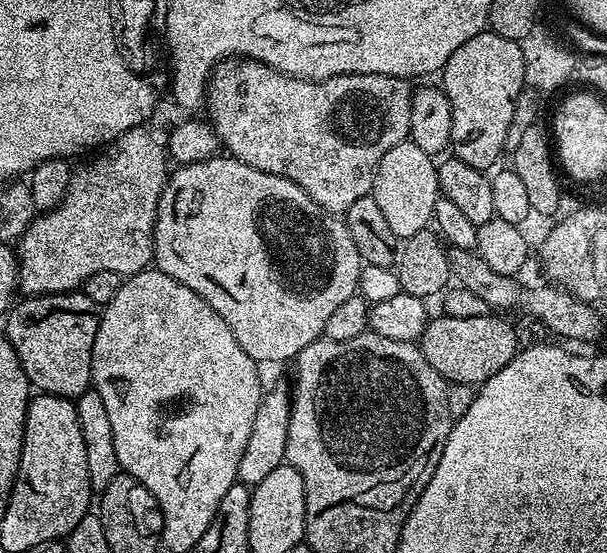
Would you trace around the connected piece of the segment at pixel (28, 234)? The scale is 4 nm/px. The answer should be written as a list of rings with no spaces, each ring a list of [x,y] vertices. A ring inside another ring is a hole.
[[[139,127],[124,131],[109,148],[94,155],[99,157],[92,158],[79,169],[77,166],[71,172],[70,186],[62,202],[50,212],[35,216],[34,222],[23,231],[18,289],[24,291],[26,297],[81,290],[88,275],[97,275],[100,271],[116,271],[125,279],[151,268],[154,259],[154,220],[158,200],[166,186],[168,153],[163,142],[161,145],[148,130]]]

